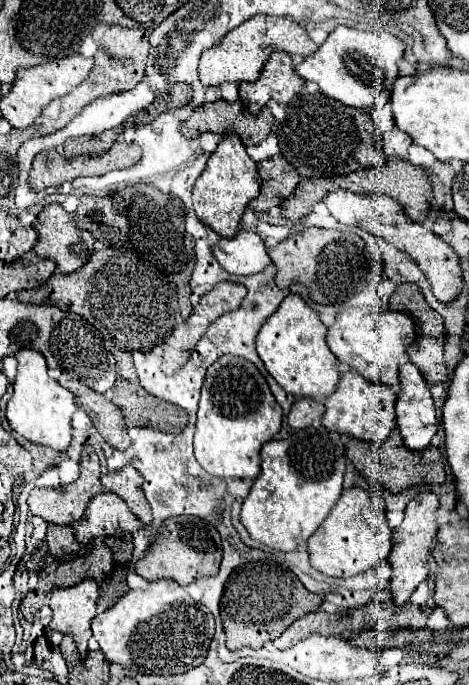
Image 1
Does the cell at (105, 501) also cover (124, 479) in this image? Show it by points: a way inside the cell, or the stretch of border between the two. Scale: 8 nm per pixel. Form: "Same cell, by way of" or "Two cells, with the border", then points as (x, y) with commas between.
Two cells, with the border (106, 492), (114, 492), (114, 494), (118, 494), (120, 498), (123, 498), (124, 502), (126, 502), (126, 504), (128, 505), (128, 508), (144, 524)

